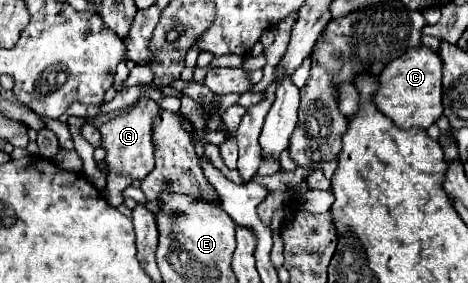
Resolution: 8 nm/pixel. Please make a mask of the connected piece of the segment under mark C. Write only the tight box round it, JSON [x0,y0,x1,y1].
[372,46,442,128]

